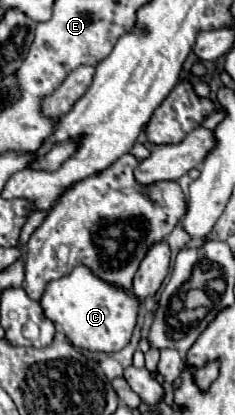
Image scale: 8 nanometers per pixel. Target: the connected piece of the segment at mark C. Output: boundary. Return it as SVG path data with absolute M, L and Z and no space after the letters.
M75 267L67 277L51 281L39 305L43 307L45 317L51 319L75 347L103 353L121 351L129 343L139 307L131 293L107 285L87 267Z

